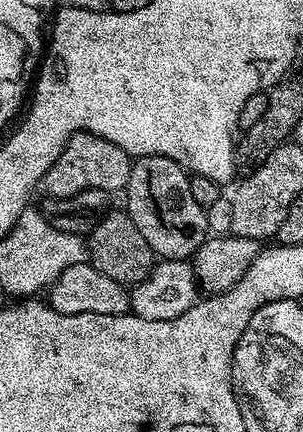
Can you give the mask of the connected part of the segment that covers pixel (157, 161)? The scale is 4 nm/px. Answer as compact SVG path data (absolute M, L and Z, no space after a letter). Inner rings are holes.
M168 156L134 158L124 197L126 214L159 259L167 262L193 259L195 252L206 243L209 231L206 207L196 204L190 174L179 162L168 160Z

